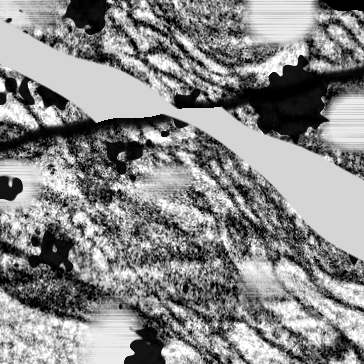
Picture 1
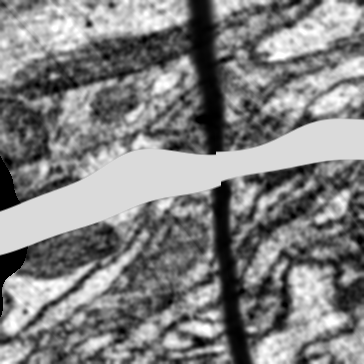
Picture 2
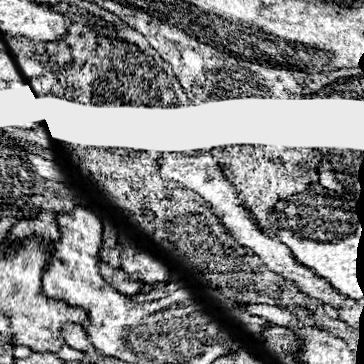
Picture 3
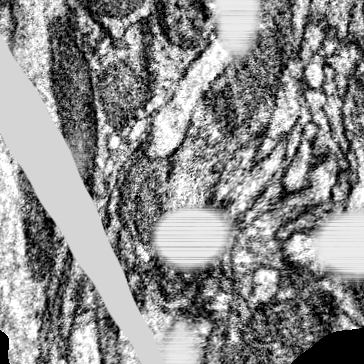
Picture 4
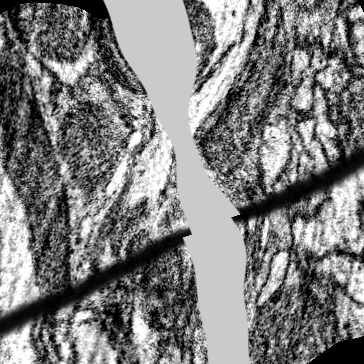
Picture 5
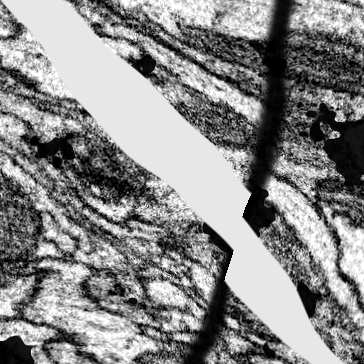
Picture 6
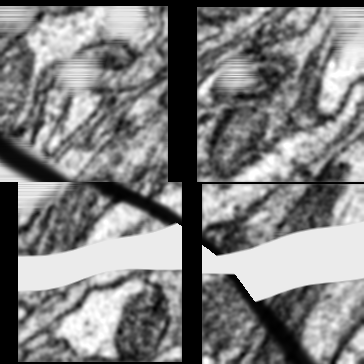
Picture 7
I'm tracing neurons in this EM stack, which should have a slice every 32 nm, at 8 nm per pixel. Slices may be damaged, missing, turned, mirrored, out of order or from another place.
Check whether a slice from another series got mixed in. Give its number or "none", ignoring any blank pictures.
none

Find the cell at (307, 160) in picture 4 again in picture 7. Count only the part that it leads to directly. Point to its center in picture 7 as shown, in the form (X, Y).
(82, 103)

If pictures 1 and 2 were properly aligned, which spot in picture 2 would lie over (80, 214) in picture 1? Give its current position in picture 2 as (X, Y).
(128, 119)

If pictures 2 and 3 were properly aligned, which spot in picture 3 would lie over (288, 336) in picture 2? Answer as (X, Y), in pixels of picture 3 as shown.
(104, 297)

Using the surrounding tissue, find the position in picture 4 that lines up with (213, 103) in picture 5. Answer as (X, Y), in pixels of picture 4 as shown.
(222, 67)

